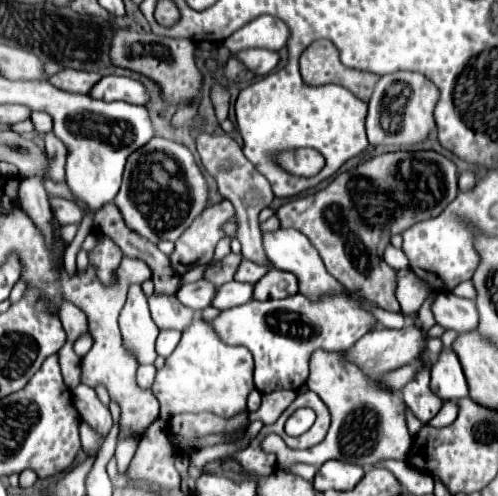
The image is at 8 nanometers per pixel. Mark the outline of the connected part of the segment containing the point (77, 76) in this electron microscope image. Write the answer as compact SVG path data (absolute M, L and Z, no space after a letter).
M61 70L49 78L49 82L65 92L77 92L77 94L87 94L91 86L99 80L97 74L91 72L75 72L75 70Z

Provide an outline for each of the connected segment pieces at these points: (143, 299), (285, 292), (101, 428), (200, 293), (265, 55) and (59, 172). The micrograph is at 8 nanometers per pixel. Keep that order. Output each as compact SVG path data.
M129 286L127 302L119 316L119 330L123 338L123 346L135 354L135 360L139 364L153 364L157 358L155 352L155 340L159 334L159 328L151 320L147 296L143 294L141 286Z
M271 268L257 284L255 284L255 300L269 300L269 298L287 298L297 294L297 278L289 272Z
M79 384L75 390L73 390L73 402L83 418L83 422L87 422L101 438L107 438L111 426L113 426L113 420L111 420L111 414L109 414L109 408L105 408L95 390L85 386L85 384Z
M197 280L197 282L193 282L193 284L181 286L175 296L179 298L179 302L183 302L183 306L187 306L187 308L199 312L199 310L211 306L211 300L213 300L213 296L215 296L215 290L217 290L217 288L215 288L211 282L207 282L207 280Z
M251 48L237 52L237 58L257 76L267 76L279 62L279 54L263 48Z
M53 132L45 134L45 152L47 152L47 162L49 162L49 178L53 182L65 182L67 148Z

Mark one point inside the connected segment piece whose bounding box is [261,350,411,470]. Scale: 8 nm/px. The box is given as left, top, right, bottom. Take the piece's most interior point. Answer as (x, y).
(368, 424)

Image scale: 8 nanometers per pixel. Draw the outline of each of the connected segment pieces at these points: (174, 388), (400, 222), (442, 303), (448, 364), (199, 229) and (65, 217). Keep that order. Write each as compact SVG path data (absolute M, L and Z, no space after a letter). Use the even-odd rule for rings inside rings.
M195 316L165 366L157 372L153 390L160 404L160 419L164 421L170 419L171 412L211 412L233 418L247 410L247 396L255 390L253 356L247 348L225 346L211 330L211 324Z
M433 150L389 152L359 164L355 170L347 174L341 172L327 188L315 194L289 200L277 210L277 218L281 226L295 228L311 240L311 244L319 250L327 272L335 276L349 292L359 294L363 300L373 302L383 310L399 312L401 308L395 298L397 270L383 262L383 250L389 246L393 234L403 234L413 224L441 214L443 208L447 208L447 204L455 200L457 192L457 168L449 158Z
M441 292L435 296L433 302L433 314L437 324L443 328L451 328L457 332L475 330L479 326L479 314L473 300L459 298L451 292Z
M443 350L431 366L431 390L441 400L459 400L469 394L461 362L453 350Z
M227 199L203 210L201 218L191 222L191 226L187 226L187 230L175 242L174 251L169 256L175 271L182 276L195 264L211 262L217 242L225 236L221 224L234 217L235 209Z
M51 198L51 210L61 224L79 224L83 220L83 208L67 198Z

